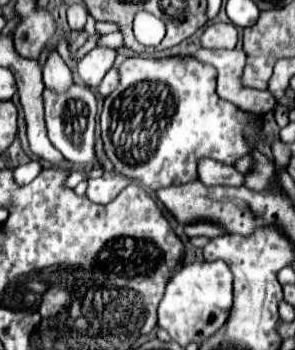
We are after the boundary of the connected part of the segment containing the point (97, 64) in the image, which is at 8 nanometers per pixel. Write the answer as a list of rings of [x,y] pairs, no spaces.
[[[97,46],[91,52],[87,52],[83,56],[83,60],[79,62],[79,66],[77,66],[81,82],[87,84],[89,88],[97,88],[99,82],[103,80],[103,76],[111,70],[115,58],[117,58],[115,48]]]

